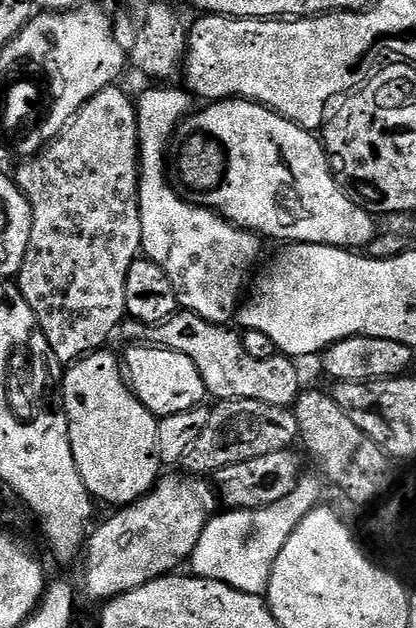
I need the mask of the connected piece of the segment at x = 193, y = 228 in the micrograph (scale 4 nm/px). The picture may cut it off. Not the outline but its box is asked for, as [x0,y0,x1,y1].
[135,86,262,325]

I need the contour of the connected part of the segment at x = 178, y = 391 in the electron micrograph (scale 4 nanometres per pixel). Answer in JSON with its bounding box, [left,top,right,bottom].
[122,346,206,418]

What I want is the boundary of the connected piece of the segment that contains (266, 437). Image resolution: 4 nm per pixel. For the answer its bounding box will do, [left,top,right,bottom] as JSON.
[182,400,300,474]

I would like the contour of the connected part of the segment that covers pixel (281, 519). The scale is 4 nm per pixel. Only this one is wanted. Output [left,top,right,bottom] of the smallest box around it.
[191,475,321,596]

